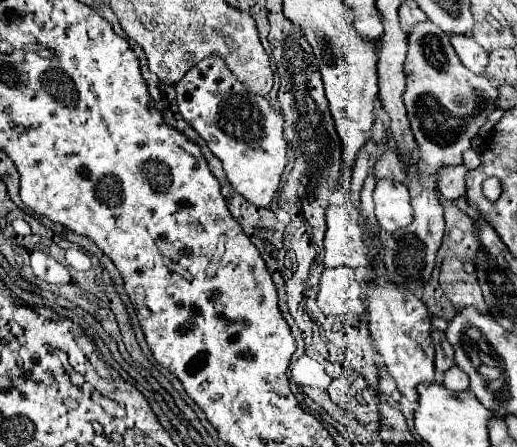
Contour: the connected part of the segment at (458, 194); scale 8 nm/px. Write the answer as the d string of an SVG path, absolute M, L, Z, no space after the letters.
M448 166L440 170L440 182L438 182L438 190L440 194L454 202L458 198L462 198L466 194L466 186L464 186L464 176L466 176L466 168L464 166Z

